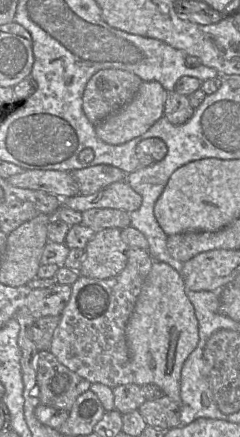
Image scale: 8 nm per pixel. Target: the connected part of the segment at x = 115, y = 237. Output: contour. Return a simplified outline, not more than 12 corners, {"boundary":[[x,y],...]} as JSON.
{"boundary":[[121,230],[95,233],[80,276],[108,279],[125,268]]}

